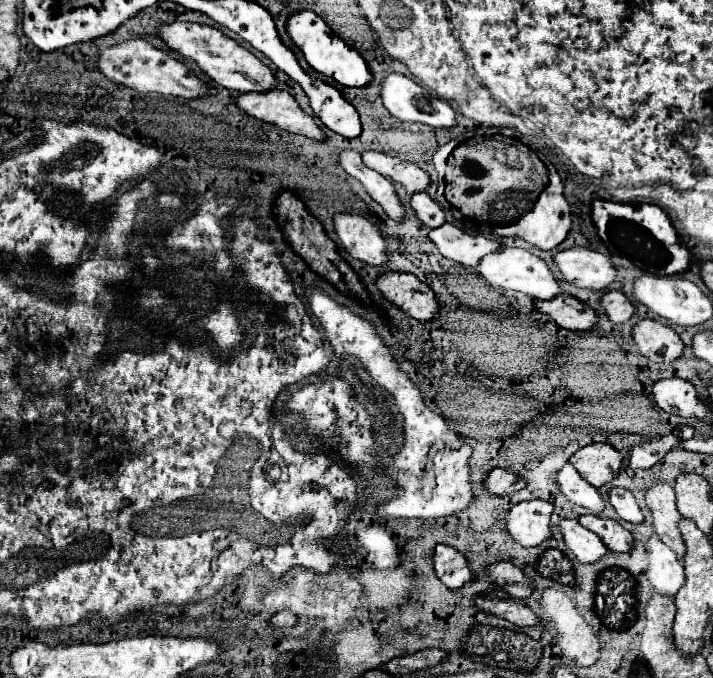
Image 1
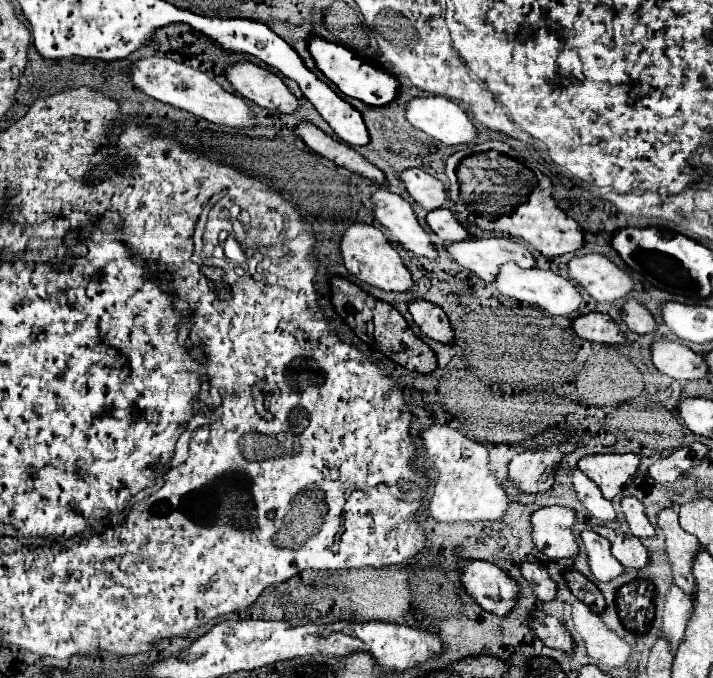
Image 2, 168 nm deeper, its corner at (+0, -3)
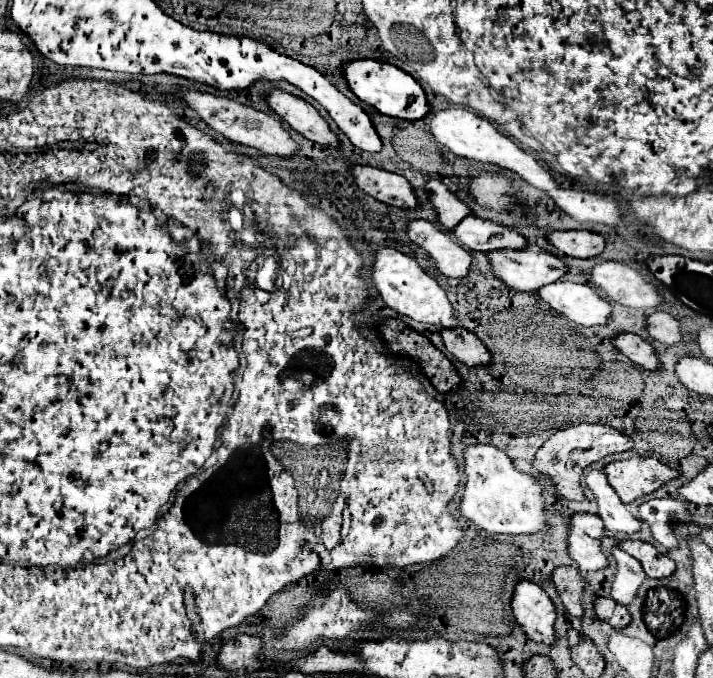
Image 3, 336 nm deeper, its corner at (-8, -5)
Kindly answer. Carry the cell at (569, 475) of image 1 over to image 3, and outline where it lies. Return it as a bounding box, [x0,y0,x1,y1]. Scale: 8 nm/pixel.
[585,472,641,534]

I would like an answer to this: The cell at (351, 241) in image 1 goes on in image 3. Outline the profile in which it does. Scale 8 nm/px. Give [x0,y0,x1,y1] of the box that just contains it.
[373,246,459,330]

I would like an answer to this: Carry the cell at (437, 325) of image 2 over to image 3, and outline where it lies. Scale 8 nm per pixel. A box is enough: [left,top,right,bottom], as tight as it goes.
[441,328,493,366]

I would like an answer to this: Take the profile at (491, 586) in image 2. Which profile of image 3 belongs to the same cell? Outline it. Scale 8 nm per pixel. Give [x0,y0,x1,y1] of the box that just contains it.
[513,580,557,644]

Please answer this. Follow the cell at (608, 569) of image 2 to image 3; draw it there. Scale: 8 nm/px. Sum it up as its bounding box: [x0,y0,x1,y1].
[611,546,645,606]

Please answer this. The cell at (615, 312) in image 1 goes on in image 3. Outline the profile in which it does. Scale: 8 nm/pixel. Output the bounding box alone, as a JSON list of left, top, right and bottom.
[647,312,681,346]

